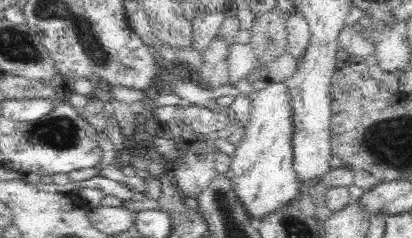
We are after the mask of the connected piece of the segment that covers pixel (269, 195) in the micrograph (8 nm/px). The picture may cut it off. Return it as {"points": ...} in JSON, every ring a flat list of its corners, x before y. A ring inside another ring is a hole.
{"points":[[280,82,280,86,268,84,256,91,245,135,235,148,227,173,236,199,246,209,248,217,256,222,285,208,299,194,301,184,294,171,292,137,293,110,287,86]]}

